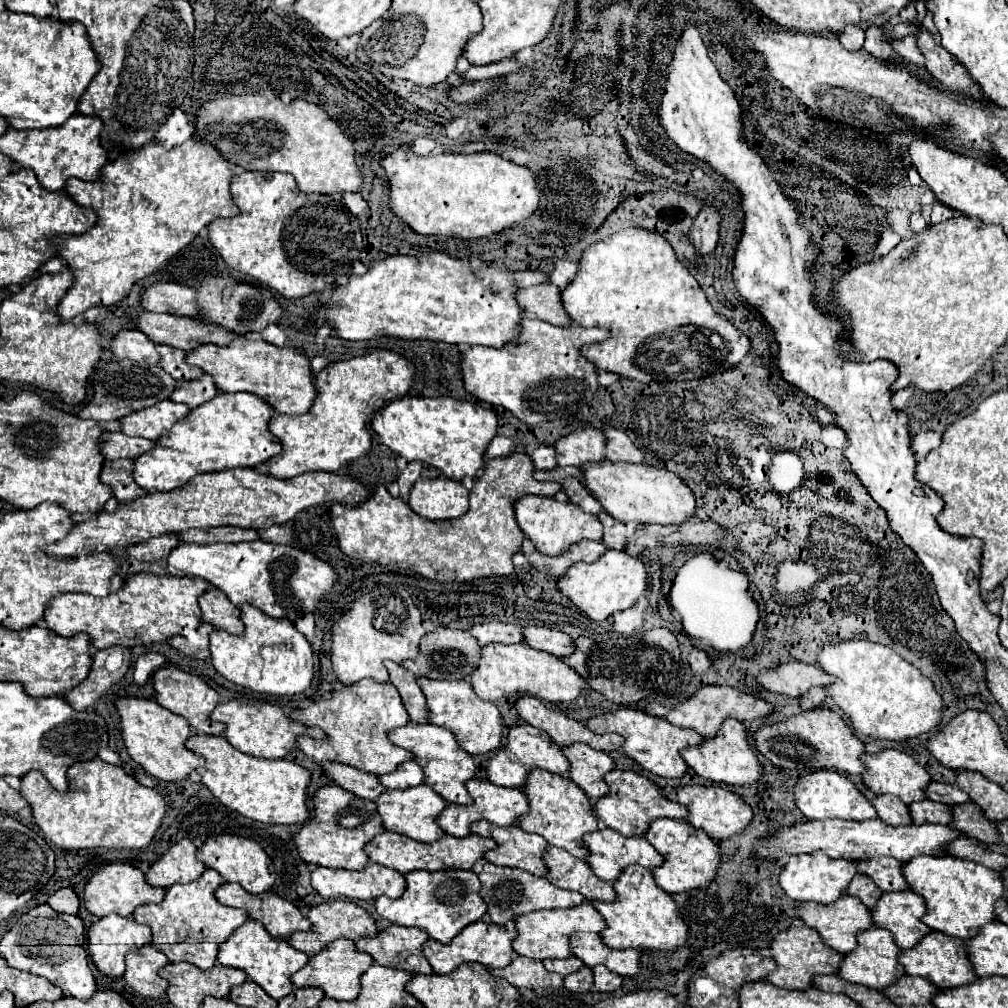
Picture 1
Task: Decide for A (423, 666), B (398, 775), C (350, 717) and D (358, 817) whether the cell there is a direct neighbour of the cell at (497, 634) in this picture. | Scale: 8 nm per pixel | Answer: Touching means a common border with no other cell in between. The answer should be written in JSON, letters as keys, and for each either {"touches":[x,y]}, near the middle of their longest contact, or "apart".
{"A":{"touches":[475,638]},"B":"apart","C":"apart","D":"apart"}

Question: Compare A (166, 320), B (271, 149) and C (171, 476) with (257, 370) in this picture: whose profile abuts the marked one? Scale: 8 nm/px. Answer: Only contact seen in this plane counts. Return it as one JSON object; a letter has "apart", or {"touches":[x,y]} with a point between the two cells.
{"A":{"touches":[212,343]},"B":"apart","C":{"touches":[251,393]}}

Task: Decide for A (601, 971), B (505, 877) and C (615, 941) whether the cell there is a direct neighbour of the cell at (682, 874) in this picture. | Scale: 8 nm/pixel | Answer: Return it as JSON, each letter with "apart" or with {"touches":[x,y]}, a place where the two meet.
{"A":"apart","B":"apart","C":{"touches":[657,884]}}

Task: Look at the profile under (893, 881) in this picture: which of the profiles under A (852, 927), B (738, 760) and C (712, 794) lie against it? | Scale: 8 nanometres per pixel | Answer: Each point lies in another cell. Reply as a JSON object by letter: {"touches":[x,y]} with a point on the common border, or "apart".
{"A":"apart","B":"apart","C":"apart"}

